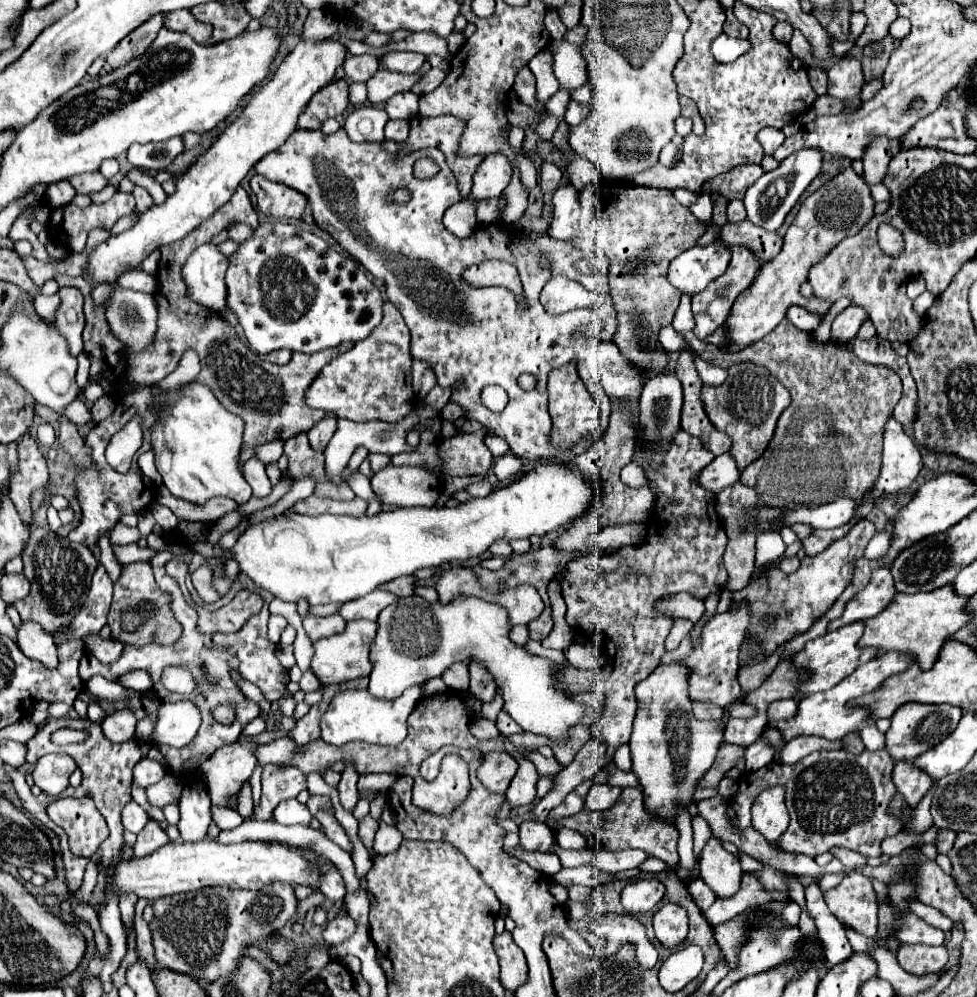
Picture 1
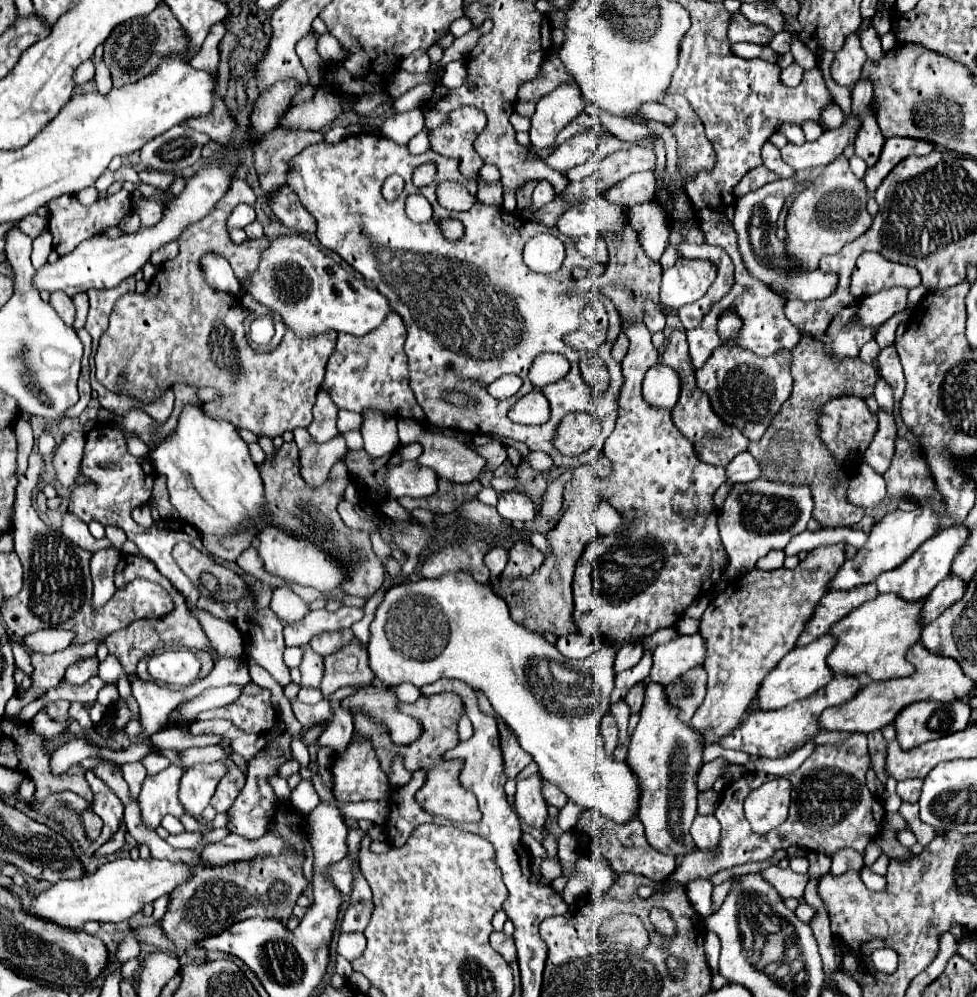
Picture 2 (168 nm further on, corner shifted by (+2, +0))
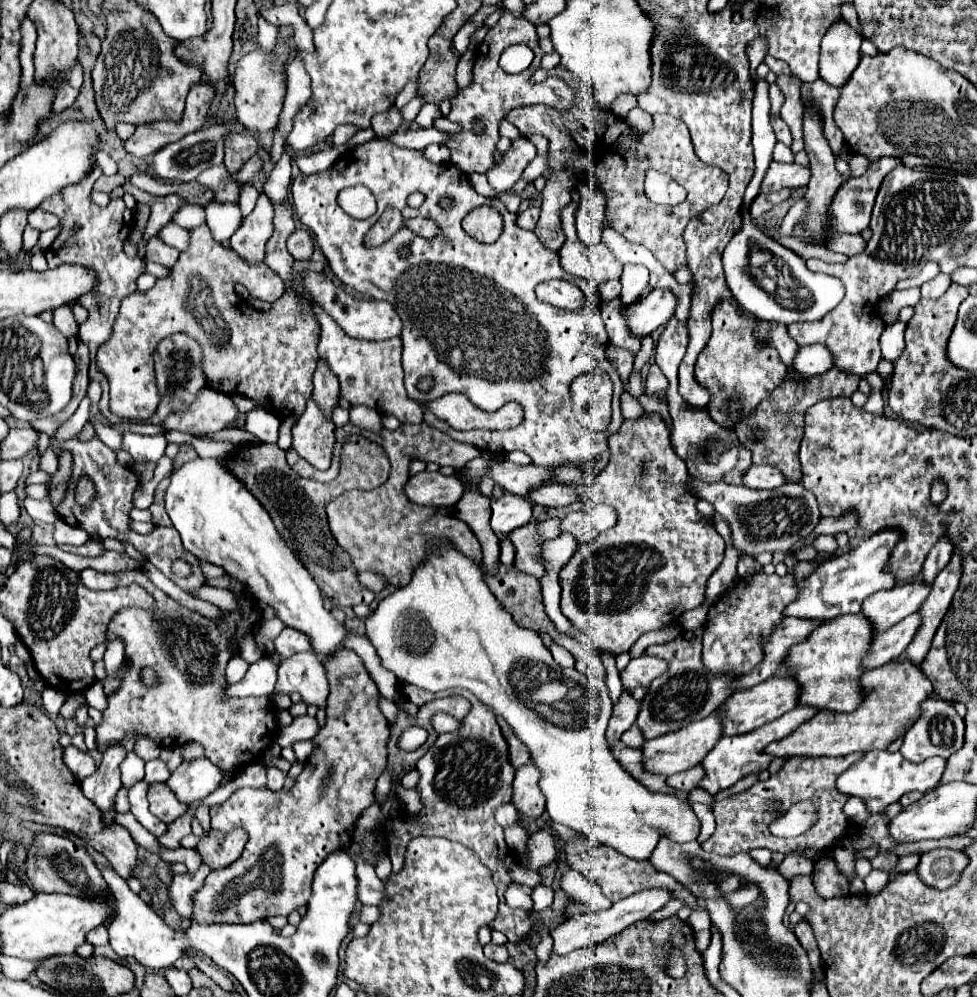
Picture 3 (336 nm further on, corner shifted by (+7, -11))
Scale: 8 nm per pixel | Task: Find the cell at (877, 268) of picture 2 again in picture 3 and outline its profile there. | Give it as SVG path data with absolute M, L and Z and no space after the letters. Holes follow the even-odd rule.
M940 273L934 279L921 285L921 297L924 299L938 299L946 292L950 284L951 274Z

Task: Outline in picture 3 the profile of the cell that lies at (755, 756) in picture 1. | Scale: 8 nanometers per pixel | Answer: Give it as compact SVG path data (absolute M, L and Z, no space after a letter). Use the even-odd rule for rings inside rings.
M792 708L792 712L786 712L784 716L780 716L776 722L766 724L764 728L756 728L756 732L748 732L744 736L728 736L728 738L720 738L718 744L704 756L704 760L700 762L700 766L704 768L704 778L698 782L698 788L706 790L710 796L716 796L720 790L726 790L730 786L734 786L740 778L754 774L754 772L762 772L768 768L770 764L770 756L764 756L764 746L768 746L774 740L780 740L784 736L788 736L788 732L796 730L804 720L808 720L808 716L814 716L816 712L812 712L812 708Z

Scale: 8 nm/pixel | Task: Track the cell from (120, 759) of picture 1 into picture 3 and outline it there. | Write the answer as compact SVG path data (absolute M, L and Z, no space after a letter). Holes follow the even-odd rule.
M116 744L104 750L104 760L94 776L88 776L80 782L84 796L88 796L102 812L114 808L114 796L122 788L120 782L120 762L126 756L126 748Z

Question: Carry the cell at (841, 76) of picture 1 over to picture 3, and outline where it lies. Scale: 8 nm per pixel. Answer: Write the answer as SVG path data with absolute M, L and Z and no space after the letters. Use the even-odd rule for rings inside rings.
M834 22L822 38L820 78L832 86L844 84L860 62L862 34L848 22Z

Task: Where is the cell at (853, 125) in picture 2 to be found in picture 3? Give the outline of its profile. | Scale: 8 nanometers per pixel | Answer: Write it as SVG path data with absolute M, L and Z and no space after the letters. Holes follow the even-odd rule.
M770 162L766 176L760 184L760 194L776 192L780 188L800 188L810 180L810 168L802 168L798 164L776 164Z

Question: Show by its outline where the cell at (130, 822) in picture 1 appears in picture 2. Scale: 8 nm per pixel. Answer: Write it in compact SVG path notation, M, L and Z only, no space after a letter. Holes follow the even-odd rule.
M137 761L137 763L123 765L121 771L123 771L123 777L125 777L127 785L129 785L129 793L131 793L133 801L137 801L139 799L139 791L141 791L141 783L143 783L143 777L147 775L145 773L145 767Z

